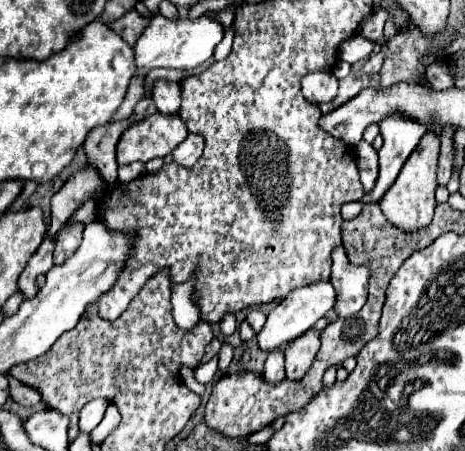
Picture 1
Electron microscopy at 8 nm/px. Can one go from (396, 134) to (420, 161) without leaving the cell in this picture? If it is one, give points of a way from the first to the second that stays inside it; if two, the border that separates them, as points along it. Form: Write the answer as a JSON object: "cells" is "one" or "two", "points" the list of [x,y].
{"cells":"two","points":[[381,199],[397,179],[405,162],[412,155],[413,150],[420,144],[421,138],[424,138],[425,134],[430,131]]}

